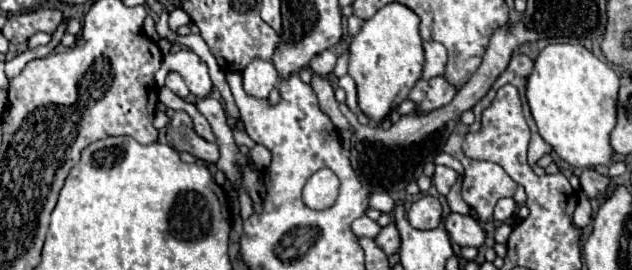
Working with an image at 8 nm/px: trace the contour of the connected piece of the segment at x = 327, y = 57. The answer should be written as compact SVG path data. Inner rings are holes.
M323 50L323 52L319 52L319 54L315 54L315 56L311 58L309 66L311 66L311 70L313 70L315 74L327 76L329 72L333 72L335 60L337 60L337 56L333 54L333 50Z

